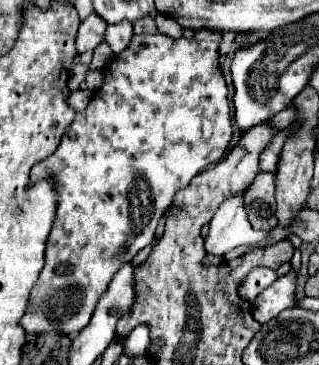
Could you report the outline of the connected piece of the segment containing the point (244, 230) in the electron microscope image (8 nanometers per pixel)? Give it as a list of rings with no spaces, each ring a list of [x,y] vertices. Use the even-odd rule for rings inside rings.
[[[241,190],[235,196],[229,196],[217,208],[209,224],[209,234],[205,238],[207,254],[225,256],[229,250],[237,246],[255,244],[267,236],[267,232],[257,232],[251,228],[245,214],[245,206],[243,206],[243,194],[245,190]]]

